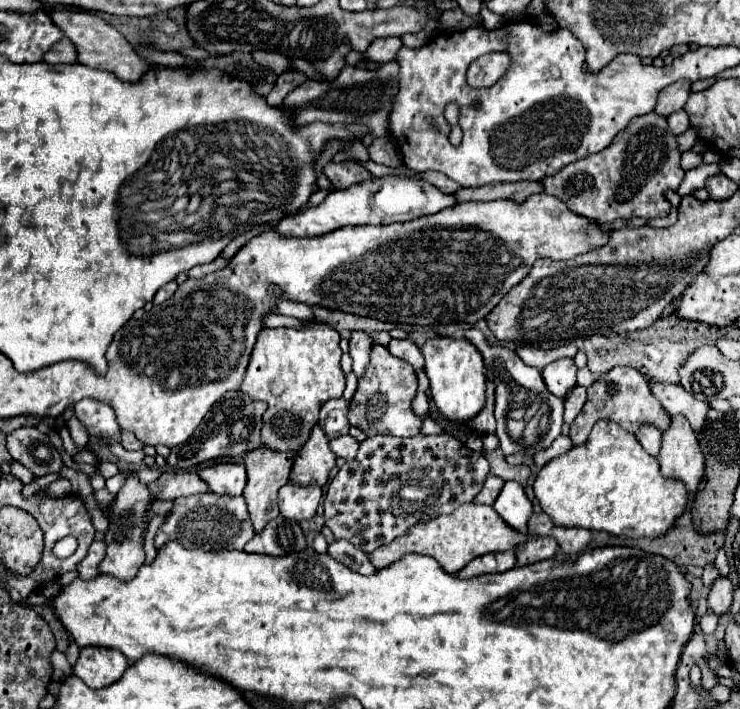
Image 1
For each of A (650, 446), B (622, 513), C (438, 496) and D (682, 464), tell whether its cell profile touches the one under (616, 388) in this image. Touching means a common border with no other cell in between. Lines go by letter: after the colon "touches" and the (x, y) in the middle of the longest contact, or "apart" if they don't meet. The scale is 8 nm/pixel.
A: touches (648, 425)
B: touches (609, 420)
C: apart
D: touches (668, 426)

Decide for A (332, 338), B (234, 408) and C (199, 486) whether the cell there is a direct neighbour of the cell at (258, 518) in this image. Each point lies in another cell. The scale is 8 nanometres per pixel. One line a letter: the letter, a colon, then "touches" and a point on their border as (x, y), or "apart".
A: touches (277, 450)
B: touches (251, 450)
C: apart

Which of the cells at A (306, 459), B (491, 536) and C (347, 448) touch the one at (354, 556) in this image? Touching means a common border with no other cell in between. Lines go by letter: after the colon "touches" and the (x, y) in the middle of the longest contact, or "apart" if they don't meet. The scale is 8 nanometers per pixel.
A: apart
B: touches (371, 562)
C: apart

